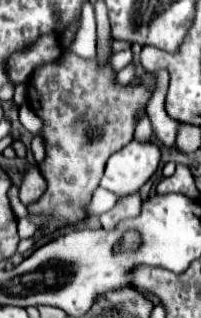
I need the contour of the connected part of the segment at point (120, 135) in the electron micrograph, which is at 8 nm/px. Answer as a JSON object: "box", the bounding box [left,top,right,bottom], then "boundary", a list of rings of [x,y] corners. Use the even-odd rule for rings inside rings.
{"box":[28,18,152,232],"boundary":[[[80,18],[64,28],[60,36],[60,56],[38,66],[34,70],[36,82],[28,84],[34,114],[44,124],[40,136],[46,146],[46,160],[40,164],[40,170],[48,182],[48,190],[36,202],[28,204],[28,212],[52,216],[52,228],[46,228],[46,232],[86,218],[82,206],[98,186],[108,158],[132,140],[136,122],[152,96],[142,84],[118,84],[110,58],[100,66],[98,54],[86,60],[70,52],[78,28]]]}

